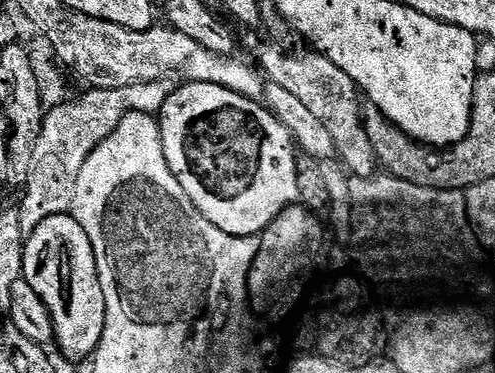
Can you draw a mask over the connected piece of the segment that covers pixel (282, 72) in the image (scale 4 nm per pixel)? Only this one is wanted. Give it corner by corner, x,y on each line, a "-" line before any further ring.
268,44
256,51
256,61
269,81
287,88
313,115
331,132
333,147
346,171
364,175
375,166
375,155
365,131
363,102
359,97
359,87
339,64
335,64
326,54
288,54
281,44

